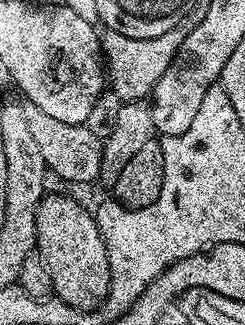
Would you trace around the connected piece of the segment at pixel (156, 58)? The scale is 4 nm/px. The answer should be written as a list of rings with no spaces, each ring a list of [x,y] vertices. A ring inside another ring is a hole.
[[[183,28],[170,30],[165,32],[165,36],[156,38],[121,36],[121,32],[104,29],[101,34],[101,57],[109,89],[124,103],[146,99],[154,91],[157,80],[165,76],[165,68],[173,64],[186,36],[187,30]]]

